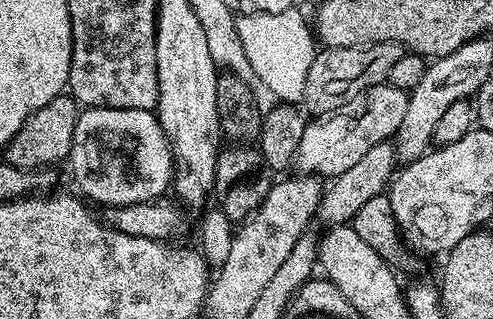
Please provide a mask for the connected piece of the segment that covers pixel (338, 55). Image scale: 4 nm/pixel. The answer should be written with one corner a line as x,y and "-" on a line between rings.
395,43
365,45
361,48
320,48
307,73
301,102
304,110
314,118
335,113
370,86
384,84
391,68
404,54
403,46

